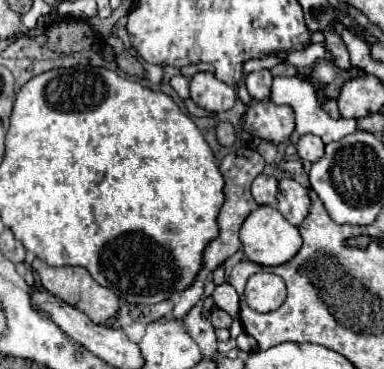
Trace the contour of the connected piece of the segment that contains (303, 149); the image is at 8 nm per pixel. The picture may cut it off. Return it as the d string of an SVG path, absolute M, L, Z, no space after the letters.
M302 135L298 141L298 155L302 161L318 161L324 157L324 141L318 135Z

